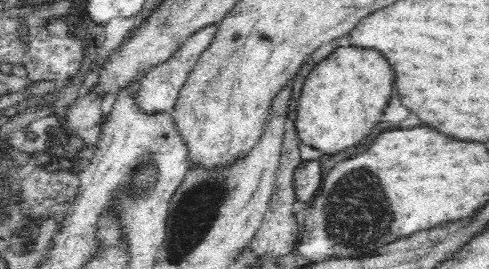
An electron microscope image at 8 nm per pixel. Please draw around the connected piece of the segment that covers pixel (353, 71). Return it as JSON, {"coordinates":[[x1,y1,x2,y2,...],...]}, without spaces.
{"coordinates":[[353,44,332,50,327,57,313,66,305,80,301,97,295,104,297,106,296,126,301,143,315,147,328,155,357,145,379,123,383,109,391,101,393,85,395,85,395,71,379,51]]}

